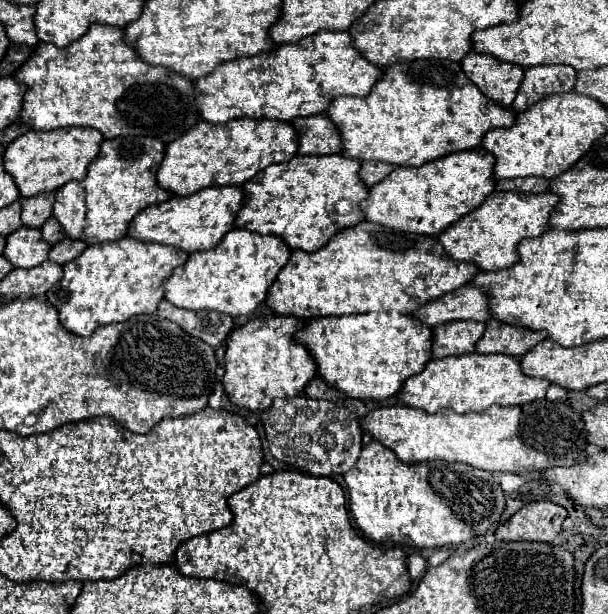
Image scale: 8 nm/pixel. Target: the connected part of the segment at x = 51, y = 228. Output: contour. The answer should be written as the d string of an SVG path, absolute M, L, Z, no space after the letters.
M49 218L43 226L41 226L41 234L43 234L43 240L51 246L55 246L57 242L61 242L65 238L65 232L61 230L59 222L55 222L55 218Z

